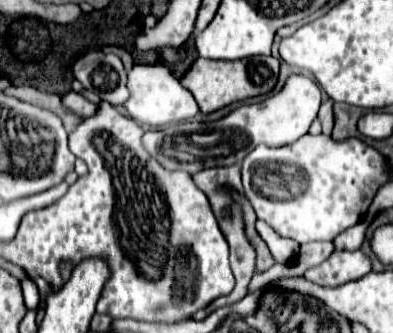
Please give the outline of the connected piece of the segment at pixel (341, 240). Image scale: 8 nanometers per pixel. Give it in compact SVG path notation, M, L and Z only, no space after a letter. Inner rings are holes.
M360 221L356 227L350 227L344 233L340 233L340 237L334 239L334 249L358 249L364 241L366 227L368 221Z

